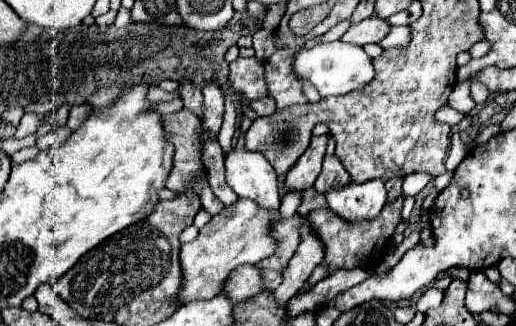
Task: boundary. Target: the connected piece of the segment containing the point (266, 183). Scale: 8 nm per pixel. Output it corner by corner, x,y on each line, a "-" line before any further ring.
232,148
224,158
226,184
242,198
254,200
258,206
274,210
280,206
278,180
274,168
262,152

